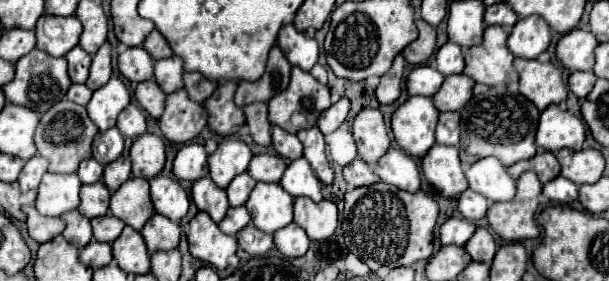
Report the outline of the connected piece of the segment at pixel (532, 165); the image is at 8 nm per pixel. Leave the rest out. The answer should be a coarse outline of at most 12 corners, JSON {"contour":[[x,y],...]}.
{"contour":[[538,151],[528,161],[508,167],[508,175],[518,179],[524,171],[534,171],[540,183],[560,175],[554,153]]}

